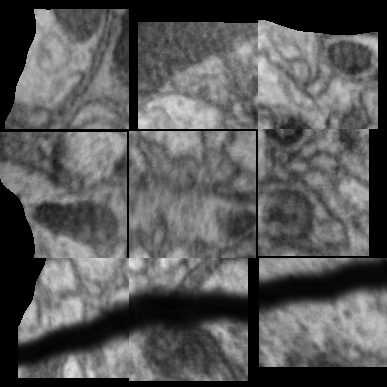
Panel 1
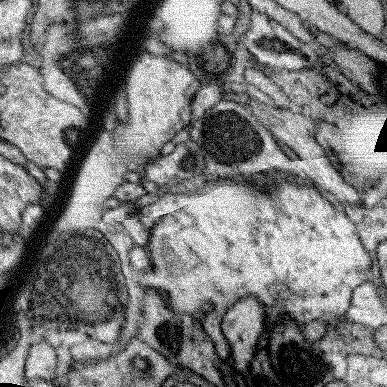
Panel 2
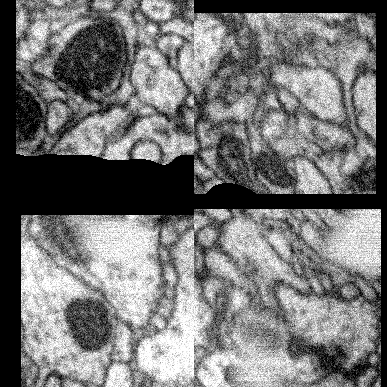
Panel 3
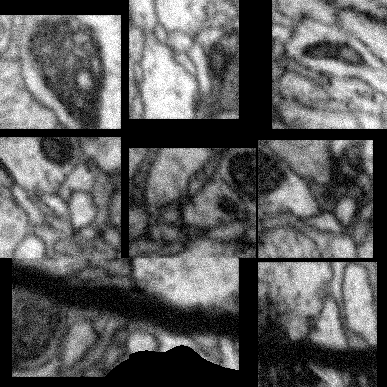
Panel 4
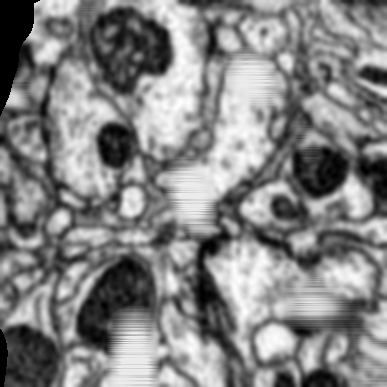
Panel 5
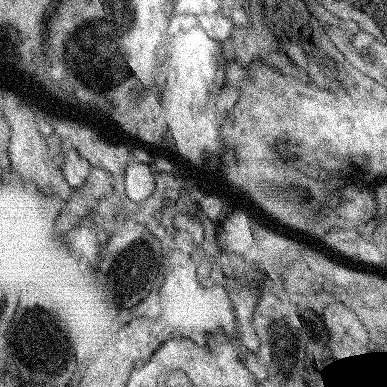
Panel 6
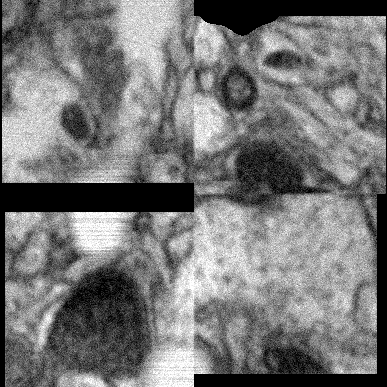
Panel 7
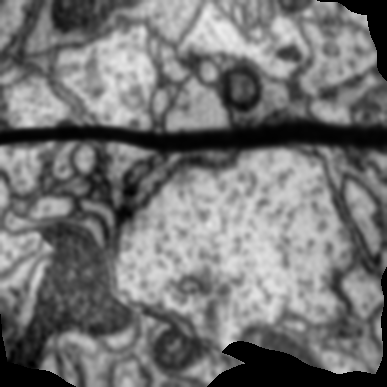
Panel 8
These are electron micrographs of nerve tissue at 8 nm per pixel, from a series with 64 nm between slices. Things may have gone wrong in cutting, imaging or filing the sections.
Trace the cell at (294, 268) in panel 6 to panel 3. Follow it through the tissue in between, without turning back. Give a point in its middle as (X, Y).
(275, 127)

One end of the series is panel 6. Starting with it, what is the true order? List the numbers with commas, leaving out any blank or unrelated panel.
6, 3, 5, 4, 2, 7, 8, 1

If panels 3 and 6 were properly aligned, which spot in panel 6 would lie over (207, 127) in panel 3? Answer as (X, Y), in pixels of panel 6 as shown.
(263, 322)

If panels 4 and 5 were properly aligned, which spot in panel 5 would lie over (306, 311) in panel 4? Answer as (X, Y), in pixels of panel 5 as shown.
(365, 315)

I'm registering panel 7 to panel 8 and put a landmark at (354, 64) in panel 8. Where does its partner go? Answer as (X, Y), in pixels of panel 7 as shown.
(346, 61)

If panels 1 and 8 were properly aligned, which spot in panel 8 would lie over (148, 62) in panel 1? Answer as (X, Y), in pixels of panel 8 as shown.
(83, 9)

